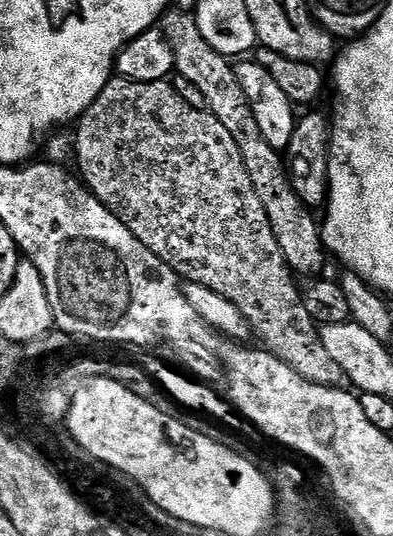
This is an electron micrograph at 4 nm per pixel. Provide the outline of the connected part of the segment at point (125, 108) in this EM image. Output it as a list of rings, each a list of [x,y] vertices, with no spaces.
[[[114,77],[109,80],[103,93],[99,93],[99,97],[95,97],[91,106],[81,114],[81,118],[75,124],[75,130],[77,130],[75,159],[77,155],[81,182],[108,211],[115,212],[119,221],[123,221],[123,225],[127,225],[127,229],[131,229],[131,233],[135,233],[135,237],[139,241],[143,241],[143,245],[147,245],[147,249],[151,249],[151,253],[155,253],[155,257],[163,260],[182,280],[205,285],[207,289],[219,293],[219,297],[227,297],[227,301],[231,301],[231,305],[235,305],[235,309],[239,309],[239,313],[243,313],[252,334],[261,338],[260,346],[264,350],[270,351],[279,361],[291,365],[291,369],[295,369],[295,373],[299,373],[299,377],[324,387],[341,387],[346,382],[343,369],[339,369],[339,364],[327,354],[327,348],[323,346],[318,323],[313,320],[311,313],[307,313],[302,288],[300,286],[297,288],[296,281],[298,282],[298,280],[295,278],[295,273],[285,264],[283,249],[279,249],[279,241],[275,241],[271,221],[267,221],[263,201],[259,201],[259,193],[255,193],[255,185],[251,185],[251,177],[247,177],[247,165],[243,165],[243,153],[239,153],[239,145],[235,145],[235,137],[231,137],[231,133],[227,133],[226,127],[208,109],[203,111],[191,109],[191,105],[187,105],[187,101],[183,101],[183,97],[179,97],[172,82],[136,83],[130,79]]]

